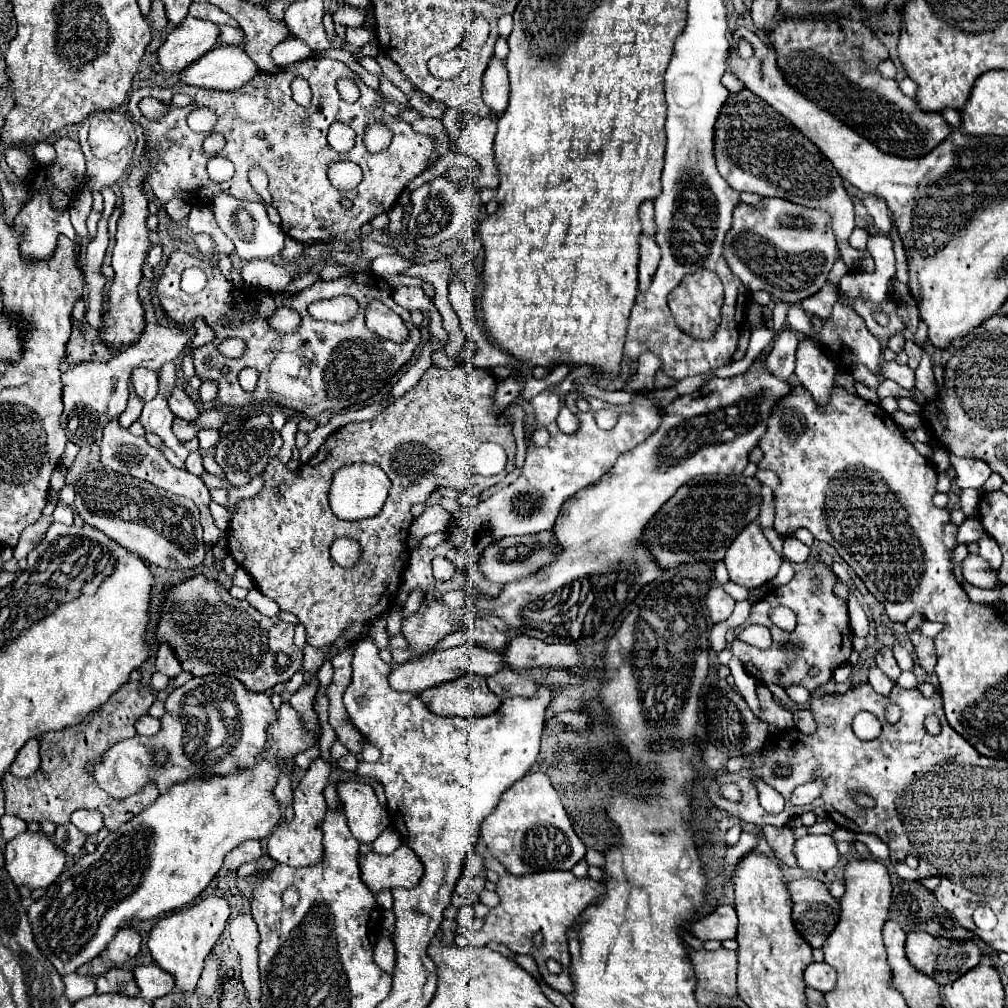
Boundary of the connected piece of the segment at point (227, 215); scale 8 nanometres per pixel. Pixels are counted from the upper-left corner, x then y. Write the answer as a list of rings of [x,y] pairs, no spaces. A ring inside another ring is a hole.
[[[217,195],[215,201],[209,205],[209,209],[213,211],[219,227],[223,229],[223,233],[233,239],[235,243],[235,253],[243,259],[243,261],[251,261],[251,259],[273,259],[279,255],[279,251],[283,249],[283,241],[285,241],[285,233],[281,227],[273,225],[267,217],[267,209],[261,203],[241,203],[229,195]]]

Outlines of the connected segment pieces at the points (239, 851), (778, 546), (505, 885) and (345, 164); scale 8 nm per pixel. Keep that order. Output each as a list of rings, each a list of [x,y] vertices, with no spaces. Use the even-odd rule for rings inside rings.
[[[249,841],[249,843],[241,843],[241,847],[235,847],[227,857],[225,857],[225,867],[229,869],[239,869],[243,863],[251,863],[257,861],[263,855],[261,851],[261,843],[259,841]]]
[[[763,528],[762,529],[765,537],[768,539],[768,541],[771,543],[772,547],[782,555],[783,552],[783,544],[784,544],[784,537],[781,537],[774,528]]]
[[[475,845],[475,851],[481,853],[481,857],[485,861],[485,869],[491,869],[499,875],[497,895],[499,895],[501,903],[487,913],[483,929],[479,933],[475,933],[473,937],[469,937],[469,943],[483,947],[495,939],[495,941],[503,943],[505,947],[509,947],[513,953],[531,955],[537,961],[539,971],[547,985],[561,991],[563,995],[573,993],[573,981],[571,981],[571,973],[569,973],[571,955],[569,955],[569,947],[567,947],[569,945],[567,931],[575,925],[577,917],[589,905],[597,903],[601,899],[601,895],[605,895],[605,891],[607,891],[605,883],[589,879],[589,877],[577,879],[571,871],[539,871],[539,873],[525,875],[525,877],[515,877],[495,857],[491,857],[485,847]],[[535,933],[543,935],[541,947],[535,947],[535,943],[533,943]],[[549,959],[555,959],[563,965],[561,975],[549,973],[549,969],[547,969]]]
[[[337,161],[329,165],[329,181],[339,191],[351,191],[355,189],[363,179],[361,167],[351,161]]]

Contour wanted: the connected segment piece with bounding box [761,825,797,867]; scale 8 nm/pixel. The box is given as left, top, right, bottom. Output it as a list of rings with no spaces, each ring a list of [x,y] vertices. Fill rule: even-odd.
[[[763,825],[761,827],[763,837],[767,839],[767,843],[771,845],[773,853],[777,859],[781,859],[785,865],[789,867],[797,867],[797,859],[793,859],[793,843],[795,843],[795,835],[789,831],[789,827],[769,827]]]

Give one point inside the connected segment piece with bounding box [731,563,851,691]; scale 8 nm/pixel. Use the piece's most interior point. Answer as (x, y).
(823, 637)

